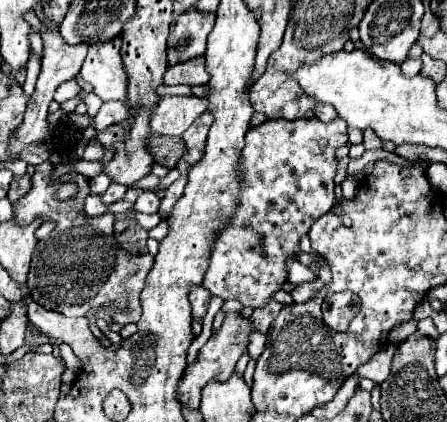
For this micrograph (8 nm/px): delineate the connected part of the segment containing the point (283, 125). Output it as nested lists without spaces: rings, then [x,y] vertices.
[[[306,118],[306,120],[266,120],[264,124],[260,126],[254,126],[250,128],[250,132],[246,134],[246,146],[242,150],[242,156],[240,156],[240,162],[238,162],[238,168],[242,170],[242,182],[240,182],[240,194],[238,194],[238,206],[234,208],[234,216],[228,220],[226,228],[222,228],[218,232],[218,236],[214,238],[214,244],[212,244],[212,254],[210,254],[210,266],[204,274],[204,282],[202,286],[208,288],[214,296],[220,296],[220,298],[236,298],[240,300],[244,306],[252,306],[252,308],[260,308],[264,306],[270,296],[280,290],[282,282],[286,280],[286,258],[288,256],[296,256],[296,250],[298,248],[298,240],[300,236],[308,234],[312,224],[326,212],[330,212],[330,208],[334,206],[334,176],[336,176],[336,156],[334,156],[334,150],[338,146],[344,146],[348,144],[348,136],[346,136],[346,122],[342,122],[340,118],[334,120],[334,124],[322,124],[318,118]]]

